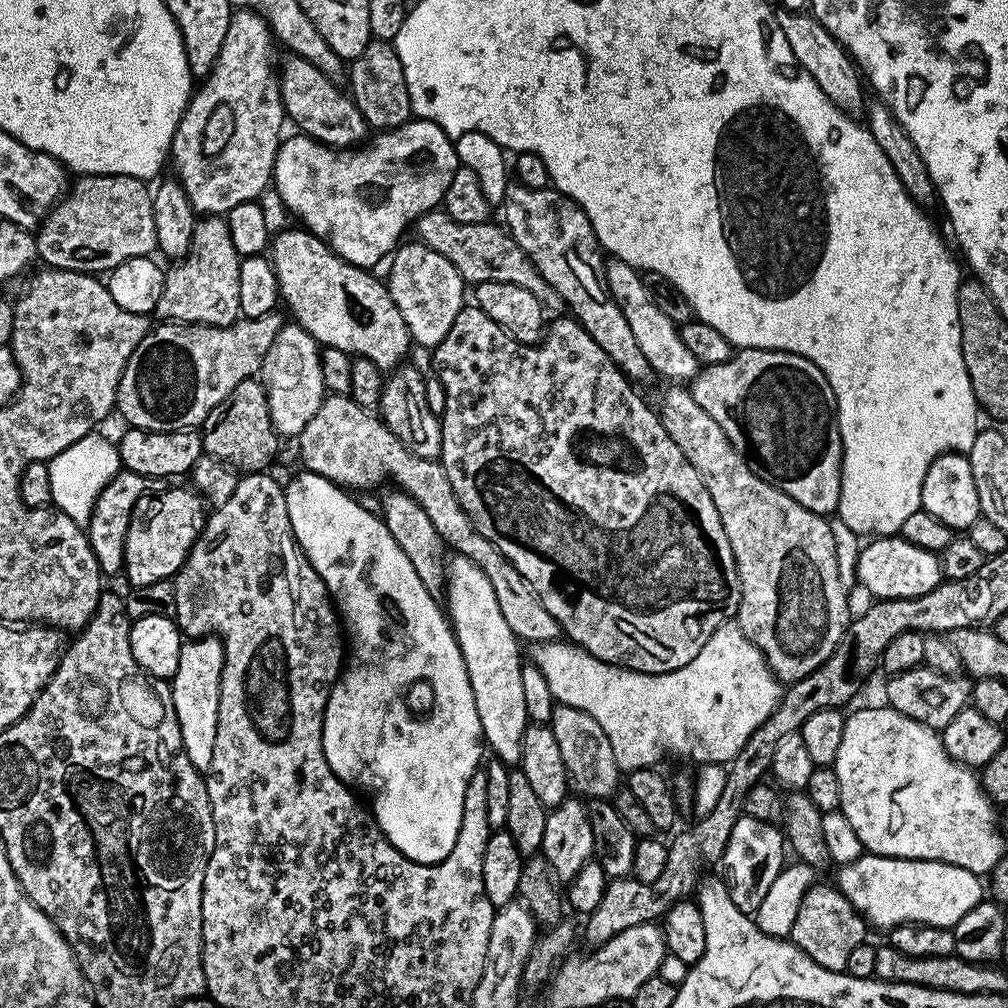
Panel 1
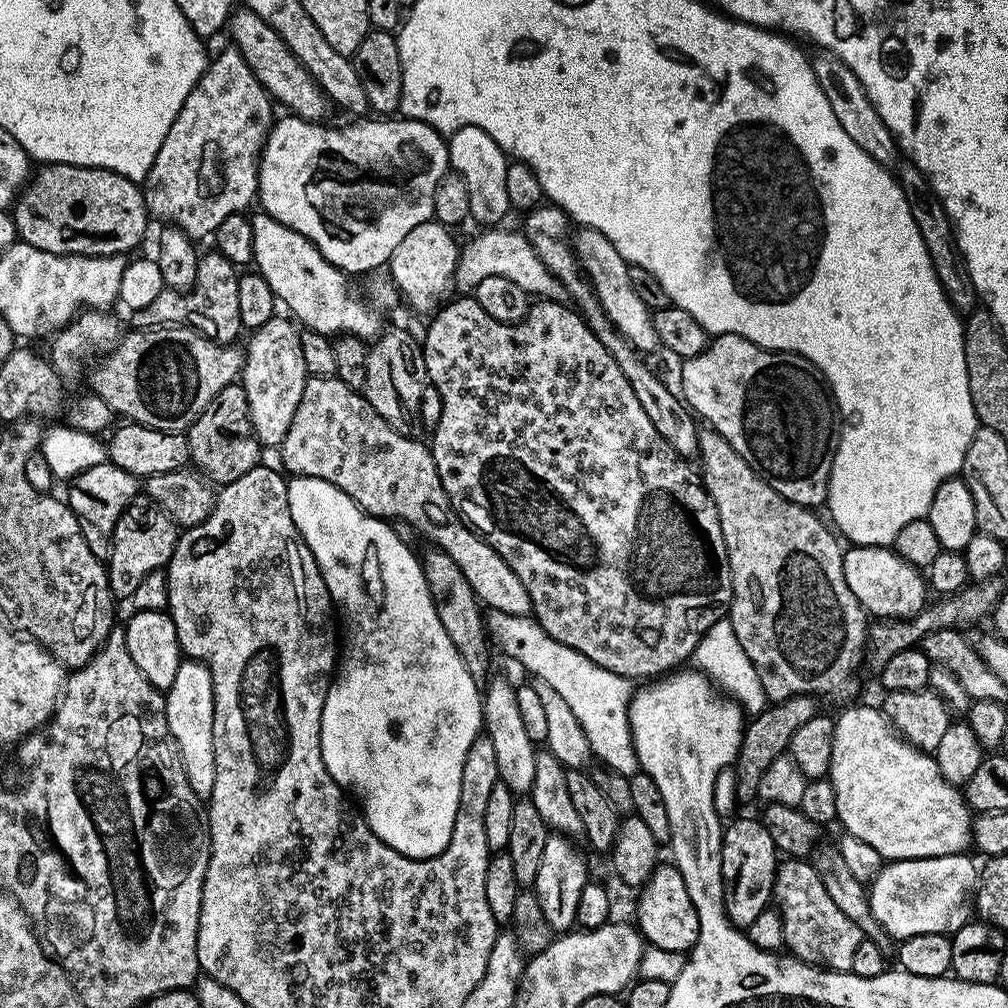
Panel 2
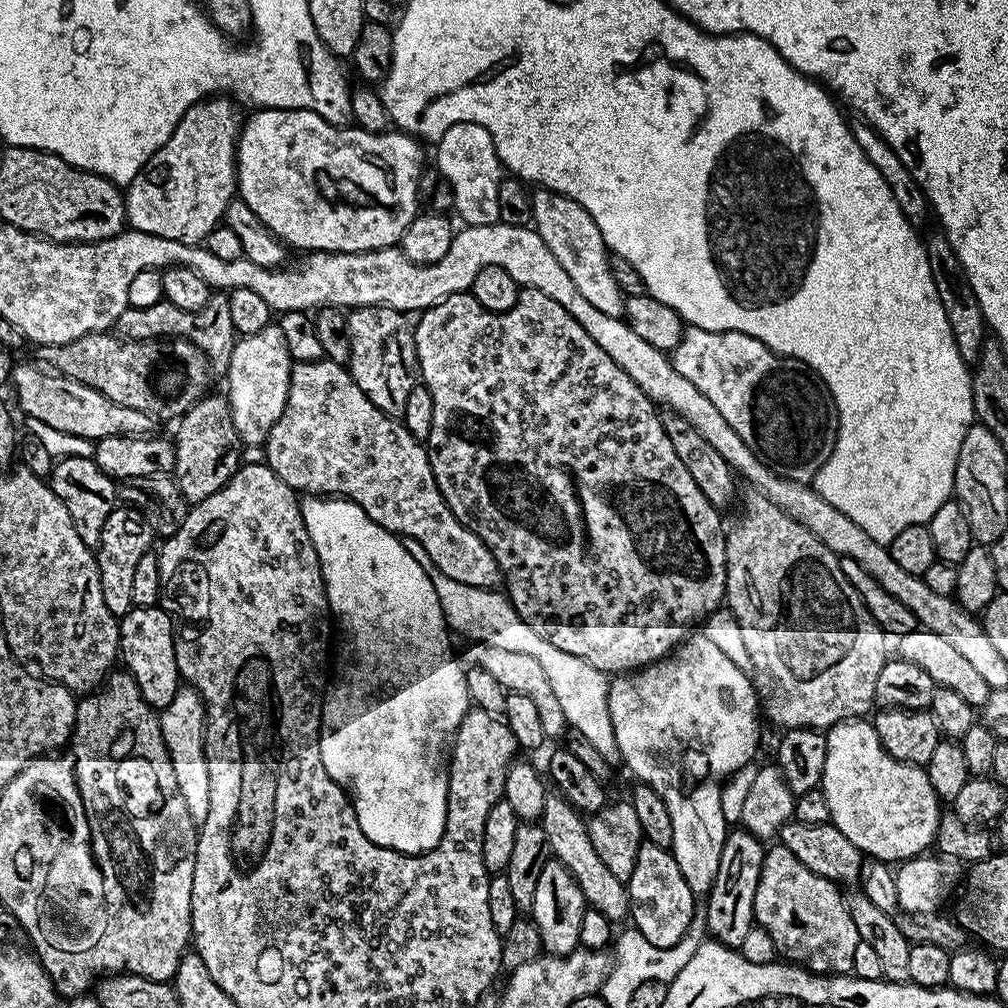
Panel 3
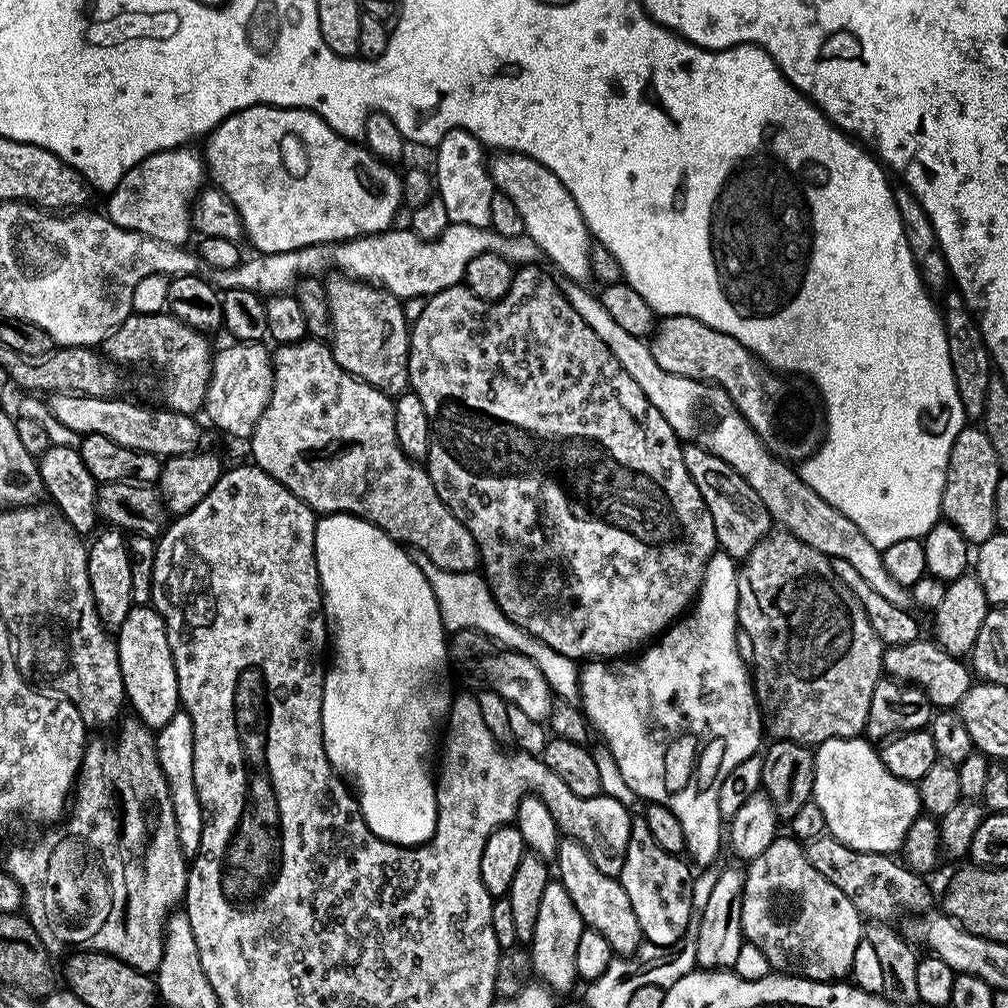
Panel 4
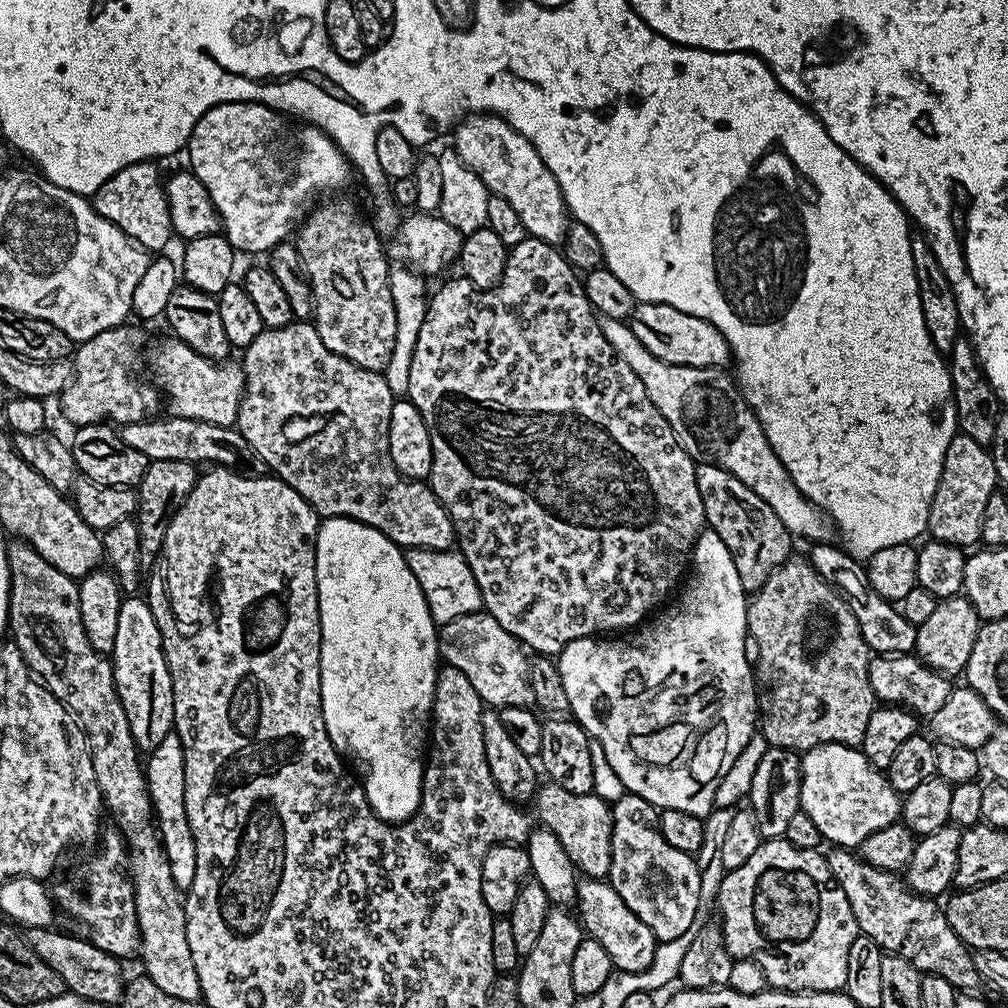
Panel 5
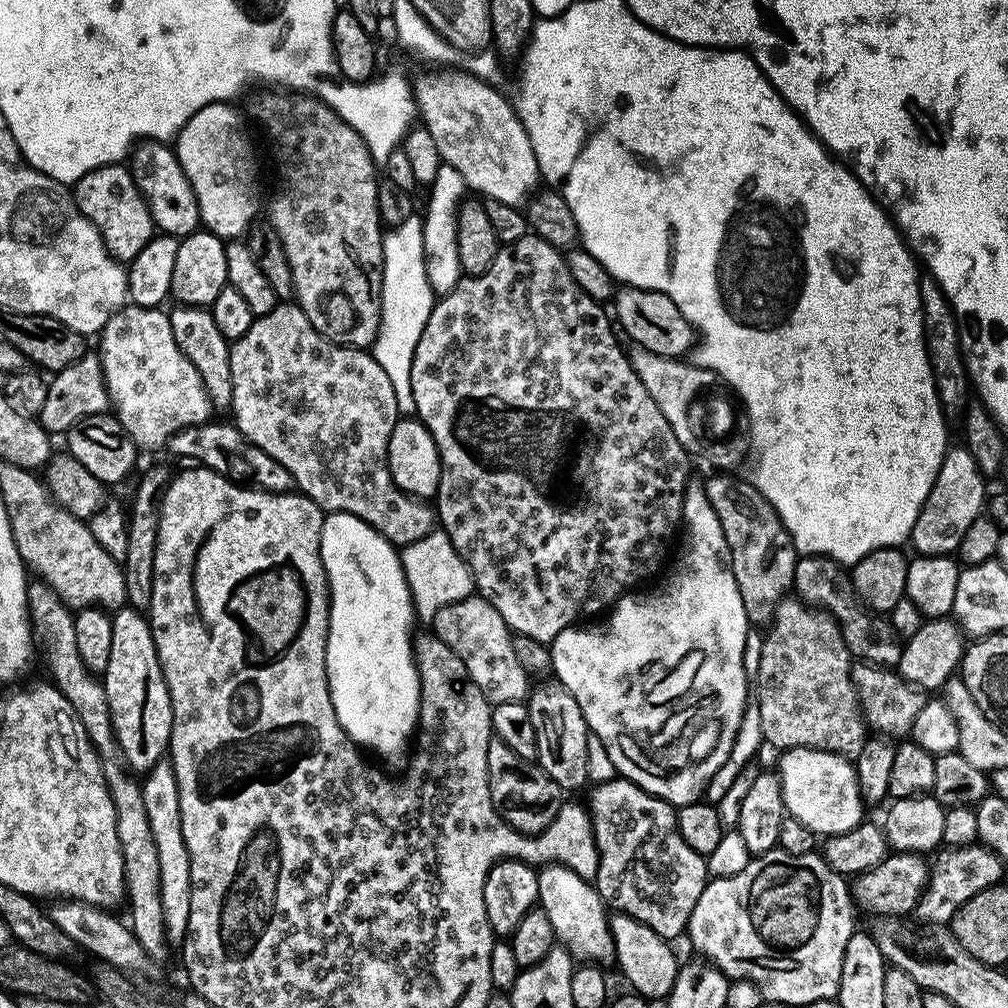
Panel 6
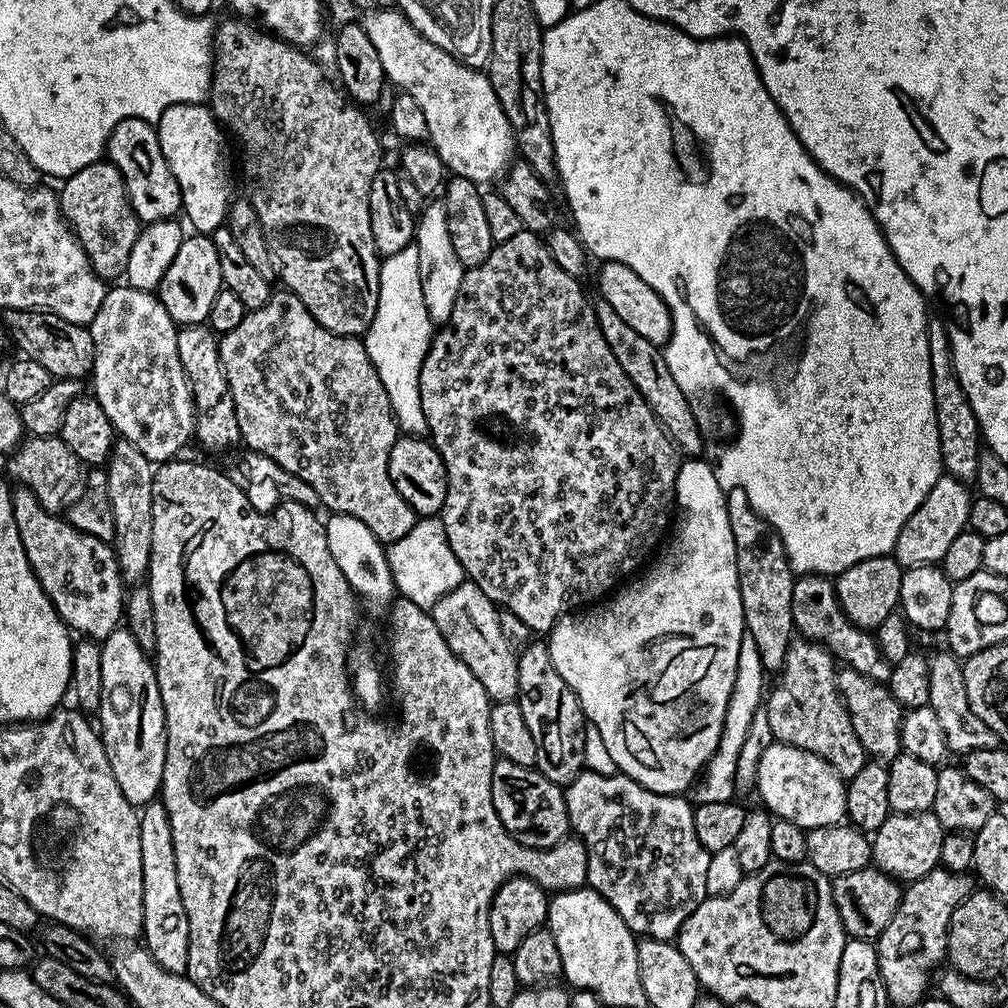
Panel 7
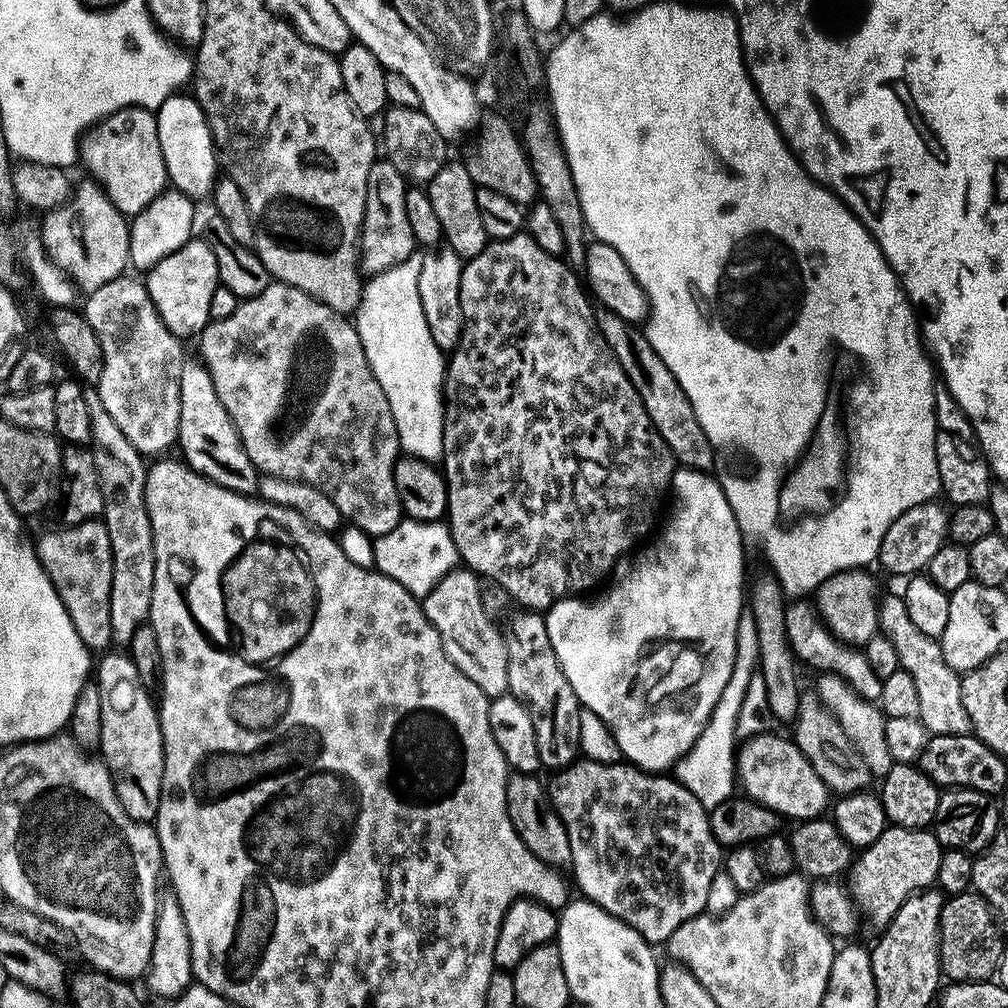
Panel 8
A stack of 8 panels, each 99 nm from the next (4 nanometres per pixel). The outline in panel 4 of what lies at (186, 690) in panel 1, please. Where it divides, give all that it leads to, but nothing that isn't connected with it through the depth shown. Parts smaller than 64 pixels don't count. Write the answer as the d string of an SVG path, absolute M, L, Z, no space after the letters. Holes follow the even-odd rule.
M178 710L166 726L162 726L155 733L156 753L158 762L162 766L162 774L170 790L170 802L174 808L174 822L178 826L178 842L185 857L195 857L202 842L202 802L198 798L198 790L194 786L194 726L190 722L190 714Z

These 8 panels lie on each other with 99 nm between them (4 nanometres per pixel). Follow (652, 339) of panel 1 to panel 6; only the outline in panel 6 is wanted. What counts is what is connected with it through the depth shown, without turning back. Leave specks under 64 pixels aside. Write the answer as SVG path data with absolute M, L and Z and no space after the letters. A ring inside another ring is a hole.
M432 70L429 76L420 76L414 80L419 119L423 127L430 130L430 135L434 138L434 146L438 146L441 161L454 166L454 170L462 174L462 178L473 193L481 192L476 194L489 200L506 202L506 206L520 208L537 191L542 177L536 155L530 146L530 138L516 116L513 101L509 97L507 100L498 89L492 88L496 86L489 81L479 80L477 76L464 70L452 71L456 70Z

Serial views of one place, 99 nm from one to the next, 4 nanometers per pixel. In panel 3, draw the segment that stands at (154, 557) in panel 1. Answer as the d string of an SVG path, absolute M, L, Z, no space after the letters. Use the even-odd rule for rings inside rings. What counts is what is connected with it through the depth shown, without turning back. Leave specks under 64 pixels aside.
M131 506L113 508L110 518L102 526L102 538L99 548L95 549L96 568L100 571L102 598L106 601L106 610L117 618L132 611L134 605L130 593L134 590L134 570L142 554L153 551L154 533L143 512Z

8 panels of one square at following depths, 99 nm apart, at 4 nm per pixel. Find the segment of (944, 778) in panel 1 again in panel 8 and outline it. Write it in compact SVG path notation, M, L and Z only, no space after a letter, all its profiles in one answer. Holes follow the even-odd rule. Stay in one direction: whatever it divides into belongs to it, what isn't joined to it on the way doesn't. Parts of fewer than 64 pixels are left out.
M776 735L752 736L739 745L736 754L739 787L751 799L779 812L781 817L793 816L793 821L796 822L817 819L823 813L820 811L829 807L828 788L822 778L814 774L814 766L810 766L810 762L800 753L796 743Z

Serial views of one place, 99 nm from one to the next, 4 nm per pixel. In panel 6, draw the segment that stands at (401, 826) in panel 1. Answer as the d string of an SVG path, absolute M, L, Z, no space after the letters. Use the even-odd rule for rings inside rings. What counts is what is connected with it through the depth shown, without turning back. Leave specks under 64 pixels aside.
M329 512L324 517L322 534L320 535L320 553L322 554L322 566L326 570L328 579L328 637L326 638L326 678L330 690L330 702L334 706L334 714L342 726L344 732L361 749L373 752L373 757L381 756L388 764L405 763L410 752L410 745L418 732L420 723L420 672L416 669L416 654L414 651L414 631L412 623L417 623L418 617L412 605L410 586L406 582L406 574L402 570L400 553L382 535L374 531L366 522L362 522L354 514L349 512Z

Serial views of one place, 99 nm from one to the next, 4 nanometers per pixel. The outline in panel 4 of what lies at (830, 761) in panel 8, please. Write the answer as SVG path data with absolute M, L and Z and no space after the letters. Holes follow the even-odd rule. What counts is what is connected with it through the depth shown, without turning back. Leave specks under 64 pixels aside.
M776 530L762 542L750 550L750 554L739 565L736 577L738 578L738 606L736 607L736 622L739 630L745 631L753 639L754 656L750 661L754 669L754 687L756 703L760 705L760 715L763 727L772 740L793 740L799 744L815 746L826 742L830 738L850 738L860 736L866 726L866 718L870 714L870 698L874 698L874 686L882 679L884 672L884 649L886 645L880 641L878 634L874 634L874 626L864 613L864 607L858 598L834 574L832 560L822 555L814 546L806 546L797 536L789 532Z

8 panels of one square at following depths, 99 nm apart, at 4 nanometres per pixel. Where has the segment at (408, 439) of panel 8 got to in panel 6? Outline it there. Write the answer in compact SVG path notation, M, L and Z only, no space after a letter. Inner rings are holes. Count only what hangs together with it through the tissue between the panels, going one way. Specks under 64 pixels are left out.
M409 222L389 227L384 237L384 269L382 270L382 286L380 287L380 329L376 341L371 346L372 357L386 370L390 377L390 386L394 386L394 398L398 398L401 413L408 414L414 409L414 394L410 386L410 366L414 362L414 354L418 346L418 338L422 338L422 330L426 330L426 322L432 313L434 293L432 281L426 274L424 261L424 226L420 222Z

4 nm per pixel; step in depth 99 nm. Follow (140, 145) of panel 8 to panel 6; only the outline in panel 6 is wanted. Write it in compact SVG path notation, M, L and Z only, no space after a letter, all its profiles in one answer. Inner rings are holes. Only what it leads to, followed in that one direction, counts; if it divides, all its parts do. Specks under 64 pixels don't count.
M152 142L147 146L133 147L130 153L130 171L137 188L140 189L140 193L144 196L144 201L148 204L148 208L152 211L152 223L161 233L175 236L177 238L183 238L185 236L192 235L201 227L200 223L200 211L198 210L198 202L196 201L196 195L192 189L192 184L186 178L186 174L182 170L182 166L178 162L175 151L167 143L164 142Z

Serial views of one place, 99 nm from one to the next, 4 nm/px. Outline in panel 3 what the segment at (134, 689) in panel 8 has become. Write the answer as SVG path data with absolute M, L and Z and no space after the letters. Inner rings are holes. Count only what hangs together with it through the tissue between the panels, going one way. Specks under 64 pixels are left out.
M157 606L154 608L133 607L119 621L120 651L125 660L127 671L136 680L142 698L153 710L163 710L174 698L177 688L181 687L182 677L176 666L174 642L172 641L172 617Z

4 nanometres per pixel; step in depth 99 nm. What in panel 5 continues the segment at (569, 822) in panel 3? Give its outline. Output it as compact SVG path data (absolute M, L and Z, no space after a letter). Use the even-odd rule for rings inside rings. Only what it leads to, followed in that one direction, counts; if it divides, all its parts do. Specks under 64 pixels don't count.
M581 879L576 885L574 908L583 931L597 940L606 954L610 954L615 971L644 972L654 962L658 945L656 935L646 922L642 922L642 918L638 918L638 914L634 914L634 910L630 910L630 906L626 906L626 902L622 902L622 898L618 898L618 890L614 890L607 879Z

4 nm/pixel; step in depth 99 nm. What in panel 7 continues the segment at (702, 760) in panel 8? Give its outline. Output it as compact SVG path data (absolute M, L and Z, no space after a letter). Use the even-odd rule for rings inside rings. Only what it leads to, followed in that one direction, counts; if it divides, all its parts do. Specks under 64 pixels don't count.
M745 634L738 650L738 670L734 678L734 690L730 694L730 702L726 706L722 738L718 742L718 750L708 760L708 767L703 771L702 779L695 785L696 798L694 800L696 804L726 802L733 799L736 792L738 754L742 754L742 742L746 742L746 733L750 730L750 722L754 720L754 714L761 711L762 701L766 696L764 679L766 679L766 673L762 666L762 658L758 658L758 646L754 646L754 638Z

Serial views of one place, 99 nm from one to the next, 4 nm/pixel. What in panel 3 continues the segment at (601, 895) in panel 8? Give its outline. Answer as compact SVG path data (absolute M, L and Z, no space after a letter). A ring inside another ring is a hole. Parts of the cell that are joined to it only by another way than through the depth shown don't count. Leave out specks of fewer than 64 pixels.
M647 842L641 844L634 874L630 874L626 887L631 923L651 945L668 948L686 934L698 897L692 893L690 886L686 886L686 878L682 878L682 870L678 870L678 862L669 849Z

